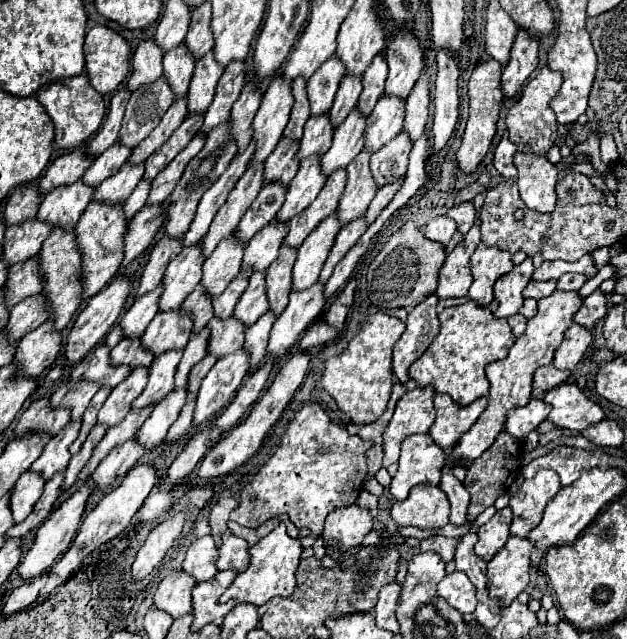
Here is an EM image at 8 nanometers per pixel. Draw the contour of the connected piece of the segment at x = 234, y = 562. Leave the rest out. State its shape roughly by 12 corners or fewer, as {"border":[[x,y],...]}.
{"border":[[232,532],[218,548],[218,570],[248,568],[248,544]]}

